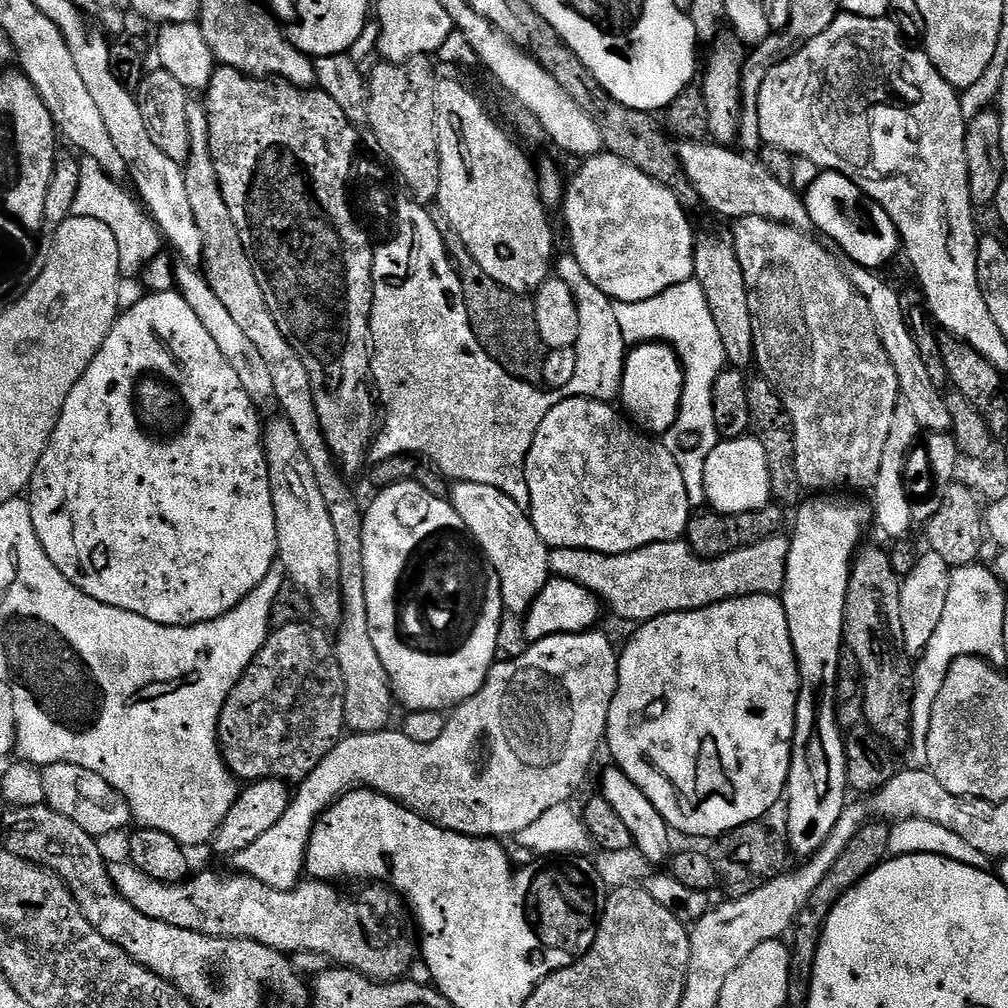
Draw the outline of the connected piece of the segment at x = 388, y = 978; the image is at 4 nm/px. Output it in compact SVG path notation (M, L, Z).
M127 858L111 861L108 864L108 873L110 874L110 882L114 882L114 886L118 890L118 894L122 894L122 898L126 902L130 902L130 906L134 906L134 910L139 910L141 914L146 914L146 918L154 918L158 922L166 922L166 926L178 926L178 930L194 930L198 934L206 934L207 936L221 936L227 940L253 940L267 948L273 948L276 952L285 954L295 954L297 952L313 952L319 956L326 957L333 965L342 968L352 968L356 972L360 972L370 980L377 982L396 982L401 978L409 975L412 963L418 959L418 932L412 924L404 920L404 911L401 911L400 901L395 896L388 897L388 893L377 891L374 892L369 888L367 891L357 892L353 895L345 895L343 890L335 883L327 880L305 879L294 888L286 890L278 890L271 888L269 884L258 882L252 876L243 874L233 874L228 872L200 872L189 875L187 880L181 880L179 884L167 884L158 878L150 878L150 874L145 874L143 870L138 870L138 866L134 866L132 861Z

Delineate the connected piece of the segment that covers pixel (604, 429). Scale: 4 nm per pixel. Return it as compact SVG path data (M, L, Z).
M570 397L568 401L558 403L558 406L550 410L550 414L546 414L546 418L542 418L542 426L538 426L538 434L534 434L534 442L524 463L526 486L530 486L527 511L531 515L534 530L538 530L538 534L549 549L581 548L617 556L623 552L638 550L642 546L650 546L654 542L678 540L687 533L688 517L692 515L694 508L686 498L686 482L682 482L682 470L678 470L678 462L674 462L674 454L670 454L670 450L666 450L663 443L637 431L619 411L616 413L614 408L611 403L587 400L586 397Z

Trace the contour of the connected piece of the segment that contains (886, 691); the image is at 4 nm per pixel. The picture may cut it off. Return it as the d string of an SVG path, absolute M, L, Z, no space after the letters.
M865 543L852 562L846 590L844 642L856 655L855 667L864 685L864 720L867 727L893 749L907 749L912 738L912 699L914 698L914 660L904 647L900 613L901 577L894 574L887 551Z

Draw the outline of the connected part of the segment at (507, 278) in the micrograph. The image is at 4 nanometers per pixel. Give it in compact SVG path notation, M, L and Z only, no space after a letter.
M437 79L436 89L434 90L434 110L436 111L436 136L438 137L440 152L440 185L436 195L438 207L446 214L446 218L450 222L452 229L458 234L458 238L462 238L466 250L470 250L474 262L478 262L478 266L482 266L482 270L486 270L486 274L490 274L490 278L494 278L494 282L498 282L503 288L509 288L511 292L519 292L521 294L535 293L537 288L540 288L549 280L550 273L554 268L552 224L548 221L550 212L540 201L537 169L534 167L534 164L528 161L527 154L496 125L495 118L484 109L483 102L466 85L459 84L456 80Z

